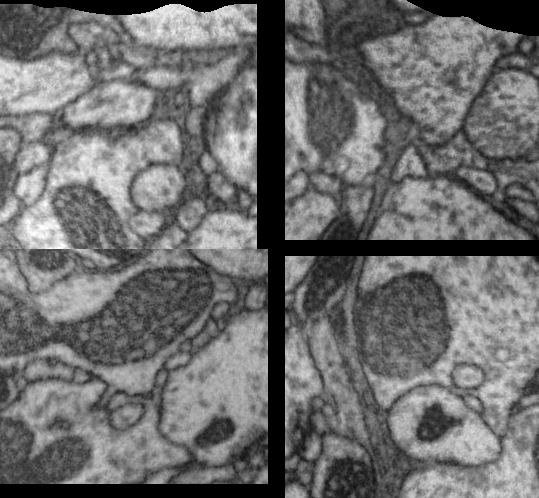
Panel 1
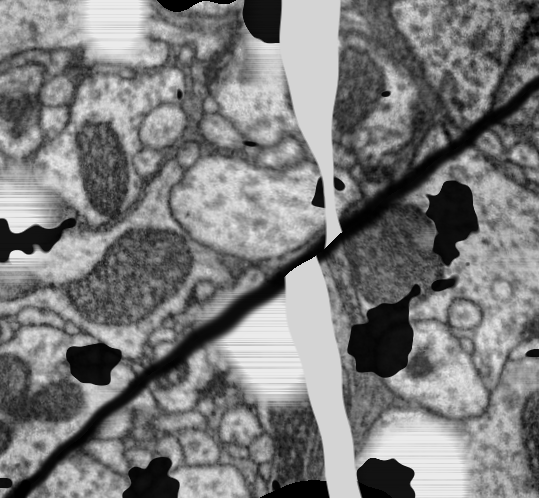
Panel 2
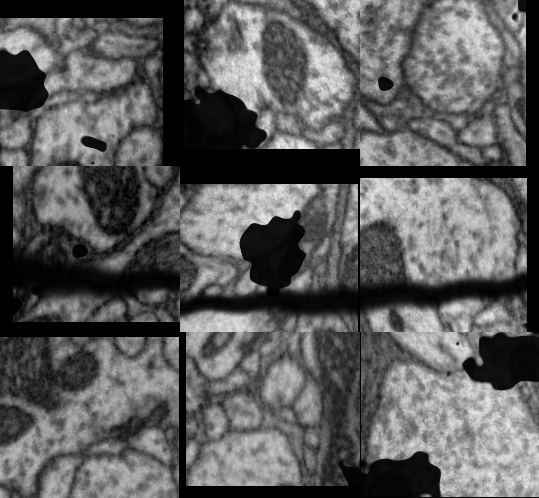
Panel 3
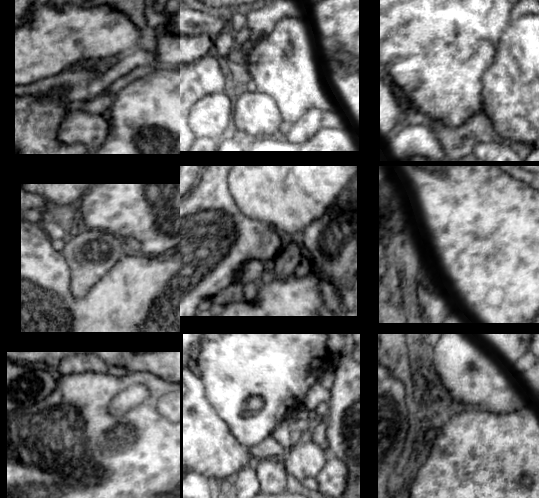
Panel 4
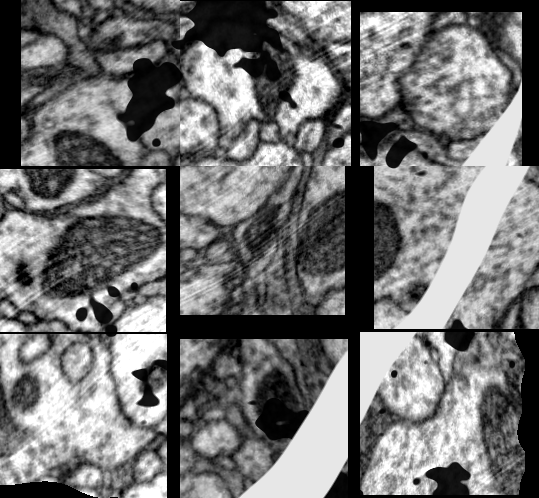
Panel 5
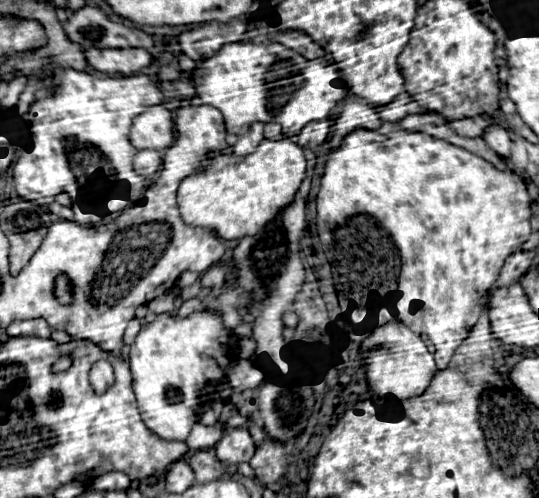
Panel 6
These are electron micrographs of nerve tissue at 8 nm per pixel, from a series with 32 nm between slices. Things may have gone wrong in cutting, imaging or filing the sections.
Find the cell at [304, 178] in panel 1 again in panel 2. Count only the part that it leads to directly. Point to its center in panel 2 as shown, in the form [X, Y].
[276, 157]

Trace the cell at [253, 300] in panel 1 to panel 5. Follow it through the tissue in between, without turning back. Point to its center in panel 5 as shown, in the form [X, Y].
[216, 251]

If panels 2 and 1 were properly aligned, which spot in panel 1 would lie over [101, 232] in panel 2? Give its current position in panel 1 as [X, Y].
[112, 273]

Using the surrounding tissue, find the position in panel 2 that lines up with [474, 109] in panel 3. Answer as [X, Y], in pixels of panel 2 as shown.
[525, 126]

